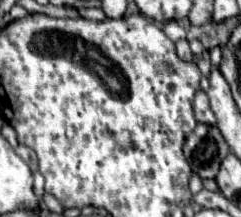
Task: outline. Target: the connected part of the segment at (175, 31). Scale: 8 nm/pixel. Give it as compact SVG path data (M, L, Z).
M169 20L163 30L165 30L165 34L167 34L173 42L177 42L179 38L185 38L185 30L183 30L175 20Z

